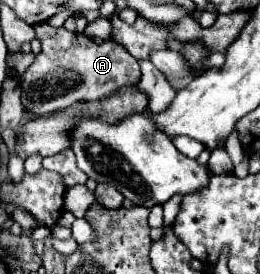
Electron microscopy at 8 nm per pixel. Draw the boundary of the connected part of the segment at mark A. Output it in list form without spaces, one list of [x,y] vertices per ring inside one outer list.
[[[45,22],[35,26],[35,32],[41,40],[41,52],[23,74],[19,86],[23,110],[31,110],[41,118],[75,102],[107,98],[127,84],[137,84],[141,78],[137,60],[117,42],[97,44],[87,34],[69,32],[67,28],[53,28]]]

